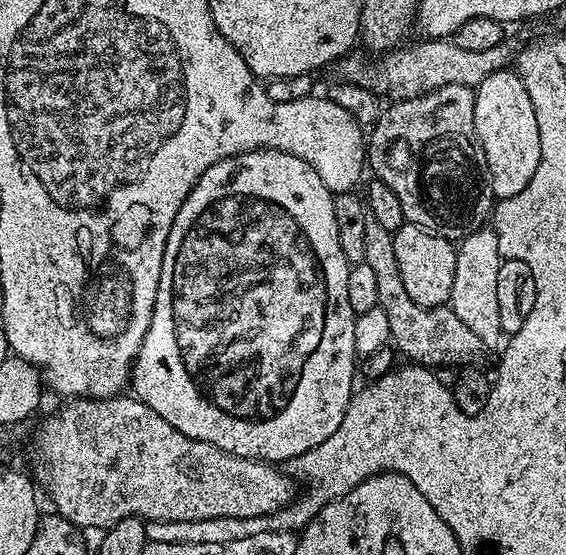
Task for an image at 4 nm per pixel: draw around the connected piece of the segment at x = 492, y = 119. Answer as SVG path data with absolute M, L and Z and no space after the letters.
M515 71L495 72L474 89L474 126L480 139L480 150L492 195L497 201L526 190L526 182L534 178L542 158L542 142L538 134L538 118L534 118L534 102L526 94Z

